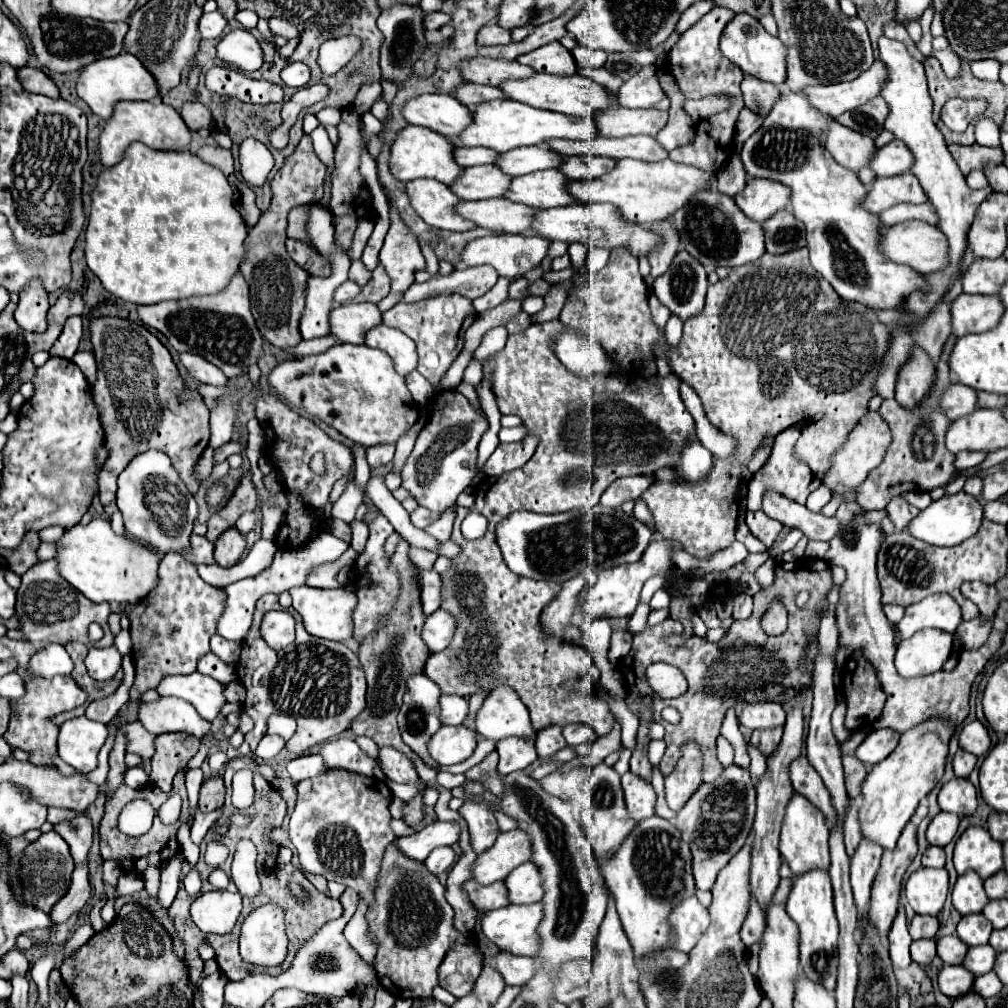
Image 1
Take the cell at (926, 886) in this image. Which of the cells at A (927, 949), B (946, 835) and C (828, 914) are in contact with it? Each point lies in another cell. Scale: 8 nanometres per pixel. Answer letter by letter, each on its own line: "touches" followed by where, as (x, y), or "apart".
A: apart
B: apart
C: apart

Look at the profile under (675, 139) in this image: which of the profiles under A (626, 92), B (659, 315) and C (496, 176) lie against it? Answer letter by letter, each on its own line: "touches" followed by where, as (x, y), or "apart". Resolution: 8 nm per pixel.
A: touches (661, 85)
B: apart
C: apart

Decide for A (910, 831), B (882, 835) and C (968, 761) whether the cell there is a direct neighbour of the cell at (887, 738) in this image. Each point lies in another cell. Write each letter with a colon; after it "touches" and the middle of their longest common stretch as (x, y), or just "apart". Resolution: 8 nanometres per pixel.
A: apart
B: touches (889, 754)
C: apart

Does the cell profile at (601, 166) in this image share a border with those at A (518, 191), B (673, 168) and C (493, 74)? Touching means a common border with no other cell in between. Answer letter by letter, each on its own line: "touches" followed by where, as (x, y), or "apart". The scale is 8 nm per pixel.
A: touches (564, 173)
B: touches (595, 178)
C: apart

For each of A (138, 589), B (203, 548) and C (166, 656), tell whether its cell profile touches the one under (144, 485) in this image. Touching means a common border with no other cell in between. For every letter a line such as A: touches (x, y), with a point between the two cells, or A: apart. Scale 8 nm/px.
A: touches (144, 544)
B: touches (188, 545)
C: touches (173, 551)

